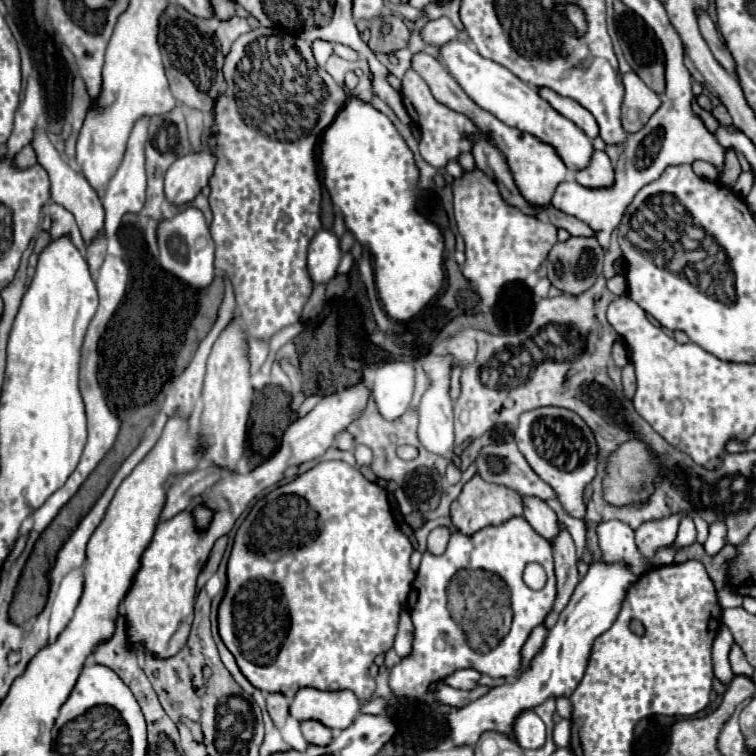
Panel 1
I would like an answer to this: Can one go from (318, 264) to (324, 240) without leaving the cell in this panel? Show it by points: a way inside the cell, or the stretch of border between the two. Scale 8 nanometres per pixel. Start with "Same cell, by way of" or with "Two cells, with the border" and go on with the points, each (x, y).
Same cell, by way of (327, 261)

